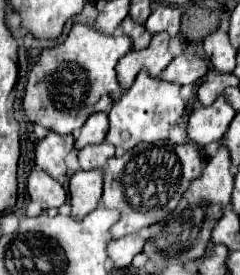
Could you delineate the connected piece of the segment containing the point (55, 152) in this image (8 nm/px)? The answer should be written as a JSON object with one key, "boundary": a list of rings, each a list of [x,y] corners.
{"boundary":[[[48,133],[42,141],[36,145],[34,153],[34,163],[44,169],[50,177],[54,179],[64,179],[66,175],[66,165],[64,157],[72,151],[74,147],[74,137],[72,135],[58,135],[58,133]]]}

